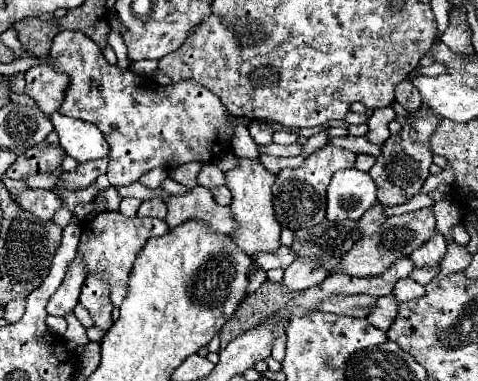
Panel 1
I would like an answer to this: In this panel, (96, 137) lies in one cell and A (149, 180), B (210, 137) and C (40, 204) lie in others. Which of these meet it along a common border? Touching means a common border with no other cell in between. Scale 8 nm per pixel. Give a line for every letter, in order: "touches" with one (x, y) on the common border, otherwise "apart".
A: apart
B: touches (90, 123)
C: apart

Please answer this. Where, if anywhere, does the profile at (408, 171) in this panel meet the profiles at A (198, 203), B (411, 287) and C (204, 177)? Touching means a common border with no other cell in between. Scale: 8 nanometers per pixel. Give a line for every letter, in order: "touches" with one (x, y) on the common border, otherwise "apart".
A: apart
B: apart
C: apart

